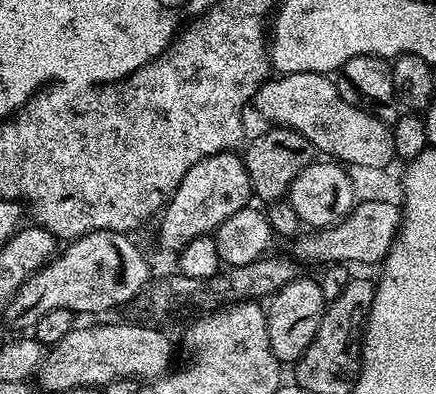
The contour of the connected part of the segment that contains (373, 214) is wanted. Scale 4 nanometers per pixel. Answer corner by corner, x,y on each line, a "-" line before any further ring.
361,201
355,203
354,209
330,228
306,230
293,241
293,255
299,261
314,264
320,260
322,264
374,264
381,265
394,245
398,236
398,228
402,225
402,209
390,202

